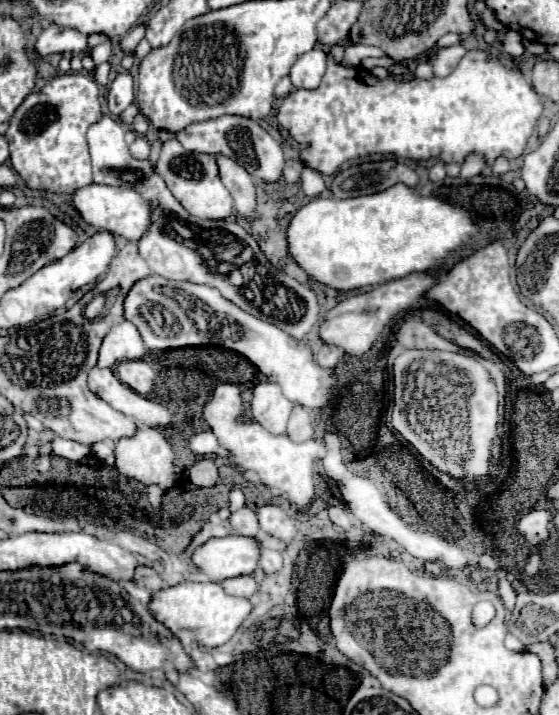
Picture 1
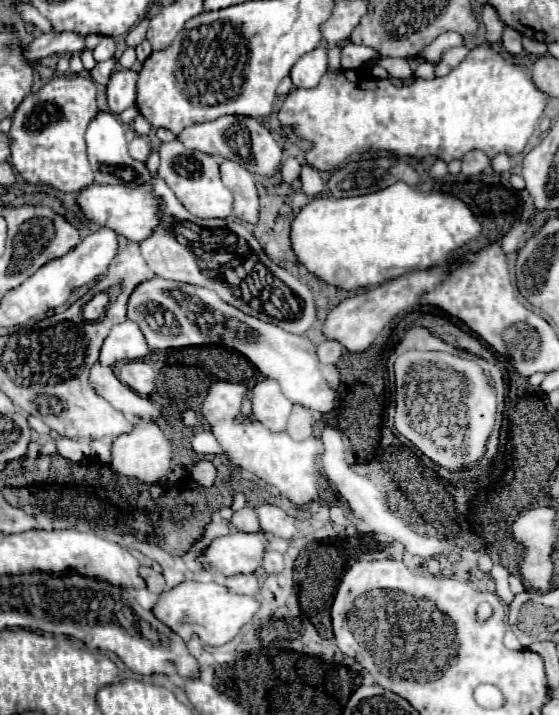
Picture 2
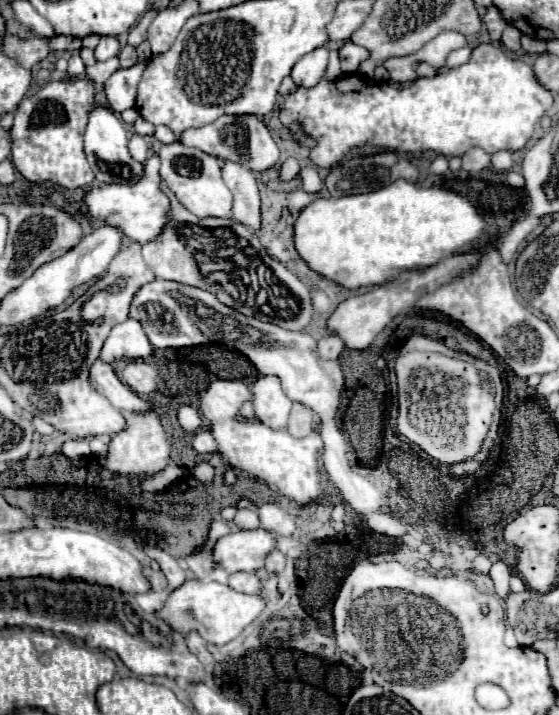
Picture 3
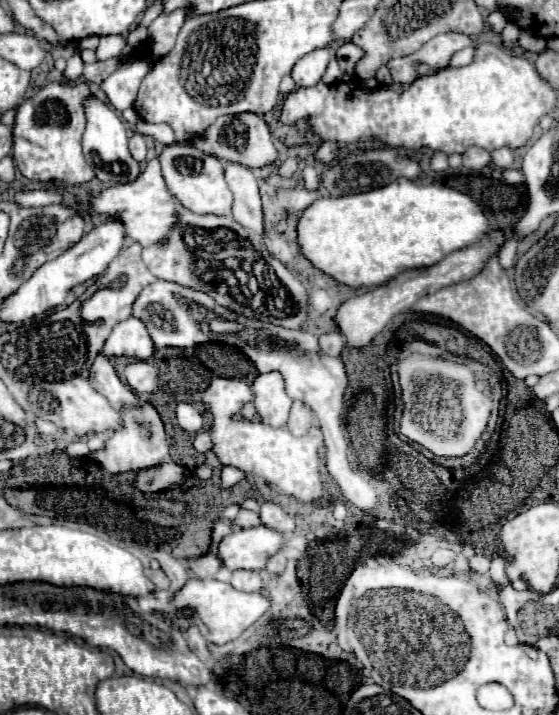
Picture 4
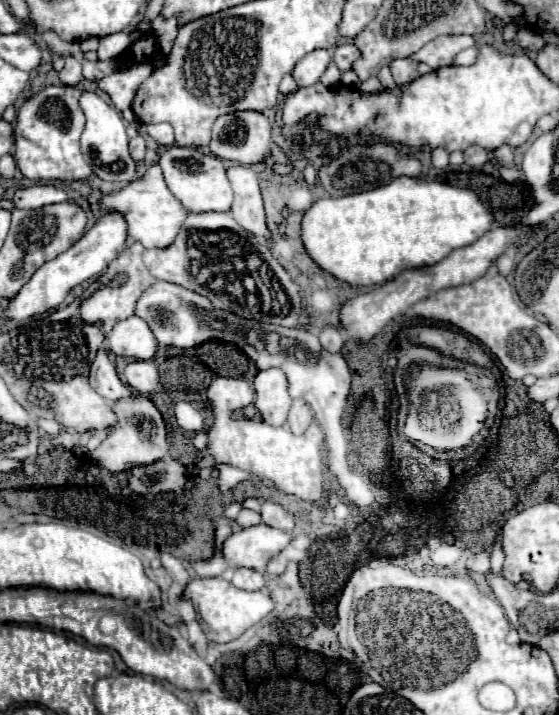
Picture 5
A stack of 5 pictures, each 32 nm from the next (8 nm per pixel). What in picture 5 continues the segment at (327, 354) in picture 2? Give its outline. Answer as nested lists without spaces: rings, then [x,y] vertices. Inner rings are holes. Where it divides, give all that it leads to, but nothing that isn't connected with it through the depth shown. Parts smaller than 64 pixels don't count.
[[[324,326],[320,330],[320,342],[324,344],[324,348],[328,348],[328,352],[340,352],[346,340],[344,340],[344,334],[336,326]]]

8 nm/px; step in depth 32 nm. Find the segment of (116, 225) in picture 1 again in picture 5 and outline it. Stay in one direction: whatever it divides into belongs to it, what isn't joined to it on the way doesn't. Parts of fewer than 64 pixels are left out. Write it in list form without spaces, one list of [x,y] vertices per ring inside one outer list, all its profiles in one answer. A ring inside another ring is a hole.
[[[152,164],[140,180],[130,182],[126,188],[104,194],[102,208],[106,212],[112,212],[112,210],[124,212],[128,220],[128,234],[134,240],[138,240],[144,248],[168,248],[174,242],[176,234],[182,230],[186,216],[190,214],[182,206],[182,202],[176,196],[172,196],[172,192],[168,190],[158,164]]]

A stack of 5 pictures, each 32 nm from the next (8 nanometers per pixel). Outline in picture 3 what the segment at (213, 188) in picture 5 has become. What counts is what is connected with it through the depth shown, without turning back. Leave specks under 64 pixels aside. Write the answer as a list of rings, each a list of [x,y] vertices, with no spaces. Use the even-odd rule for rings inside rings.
[[[172,142],[160,148],[160,176],[166,186],[176,194],[178,202],[196,216],[222,216],[228,218],[232,212],[232,192],[222,180],[220,160],[196,148],[188,148],[182,142]]]

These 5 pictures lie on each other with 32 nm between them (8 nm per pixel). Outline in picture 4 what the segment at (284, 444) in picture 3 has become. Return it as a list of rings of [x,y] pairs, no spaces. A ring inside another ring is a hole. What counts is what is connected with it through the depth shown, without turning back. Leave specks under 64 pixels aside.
[[[290,414],[284,426],[268,426],[260,420],[216,420],[210,430],[212,454],[220,464],[236,466],[248,474],[264,478],[270,488],[294,496],[302,502],[314,502],[322,496],[322,468],[324,468],[324,440],[317,424],[310,424],[304,434],[290,432]]]

